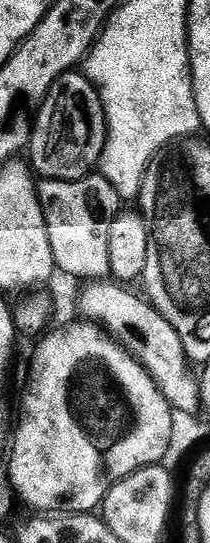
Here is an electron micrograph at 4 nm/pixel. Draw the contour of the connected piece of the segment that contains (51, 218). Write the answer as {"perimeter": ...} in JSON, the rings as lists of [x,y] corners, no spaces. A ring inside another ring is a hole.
{"perimeter":[[[91,174],[79,180],[42,178],[37,181],[36,187],[44,222],[48,226],[48,242],[52,246],[55,269],[80,280],[105,281],[111,275],[108,234],[120,212],[120,201],[114,187],[100,174]],[[69,248],[78,251],[74,260],[70,260]]]}

